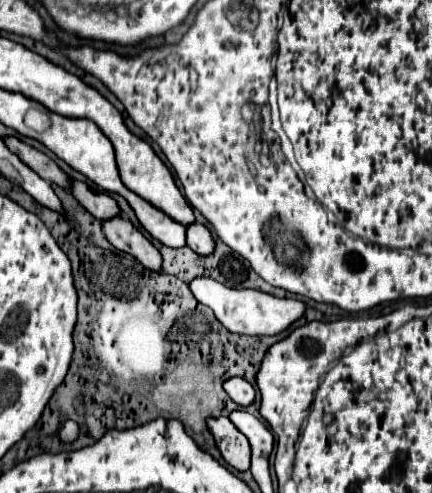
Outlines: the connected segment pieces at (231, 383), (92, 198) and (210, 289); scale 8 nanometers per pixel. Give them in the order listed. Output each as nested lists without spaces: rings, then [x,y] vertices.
[[[232,377],[224,381],[224,391],[230,395],[230,399],[238,405],[250,405],[254,401],[254,387],[242,379],[242,377]]]
[[[72,179],[72,187],[70,187],[70,193],[80,201],[80,205],[84,209],[88,209],[96,219],[108,219],[108,217],[114,217],[120,213],[116,201],[108,195],[108,193],[102,193],[102,191],[92,191],[86,187],[86,183],[82,181],[74,181]]]
[[[196,277],[192,279],[190,291],[194,293],[194,297],[210,307],[216,315],[216,319],[232,333],[244,333],[244,335],[276,335],[280,331],[284,331],[290,323],[294,323],[306,309],[306,305],[298,299],[278,299],[270,293],[264,291],[256,291],[256,289],[232,289],[226,287],[222,283],[218,283],[216,279],[208,279],[208,277]]]

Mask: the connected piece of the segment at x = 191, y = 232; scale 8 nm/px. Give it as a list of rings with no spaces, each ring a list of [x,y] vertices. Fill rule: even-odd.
[[[202,223],[186,225],[186,245],[200,255],[210,255],[214,249],[214,241],[210,237],[210,231]]]

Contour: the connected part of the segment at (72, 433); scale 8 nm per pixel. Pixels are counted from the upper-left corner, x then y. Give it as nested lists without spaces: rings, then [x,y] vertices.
[[[66,421],[60,429],[60,439],[62,441],[74,441],[78,437],[78,423],[76,421]]]

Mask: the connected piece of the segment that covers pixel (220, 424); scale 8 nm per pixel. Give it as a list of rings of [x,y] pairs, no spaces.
[[[208,417],[206,423],[224,461],[238,471],[246,471],[250,467],[248,439],[244,439],[244,435],[232,427],[232,421],[228,417]]]

